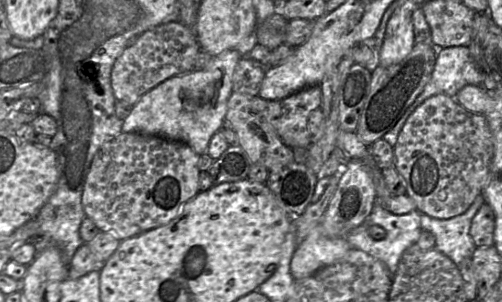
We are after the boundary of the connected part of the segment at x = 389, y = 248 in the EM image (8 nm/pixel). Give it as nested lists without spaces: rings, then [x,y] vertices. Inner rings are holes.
[[[377,199],[368,216],[368,221],[365,221],[363,224],[351,230],[346,238],[351,248],[362,250],[383,262],[389,272],[394,276],[404,251],[415,244],[419,239],[421,230],[423,230],[421,227],[422,214],[424,213],[421,213],[419,210],[414,210],[407,214],[397,215],[385,209],[383,204]],[[370,224],[379,225],[385,229],[386,236],[383,240],[375,240],[370,236],[368,231]]]

